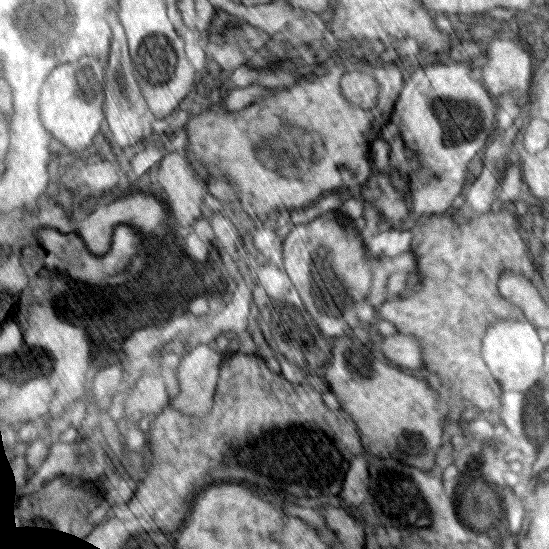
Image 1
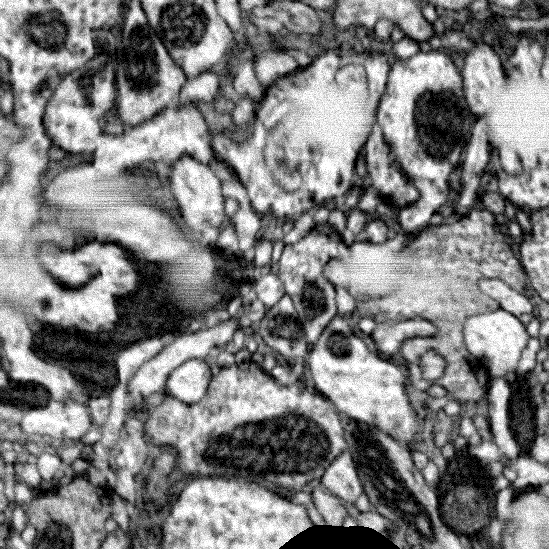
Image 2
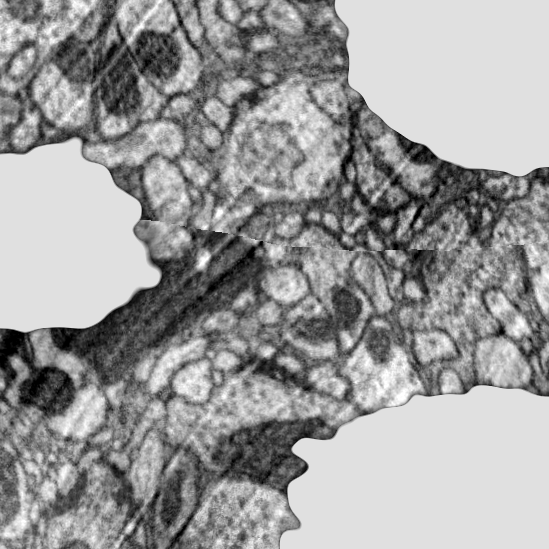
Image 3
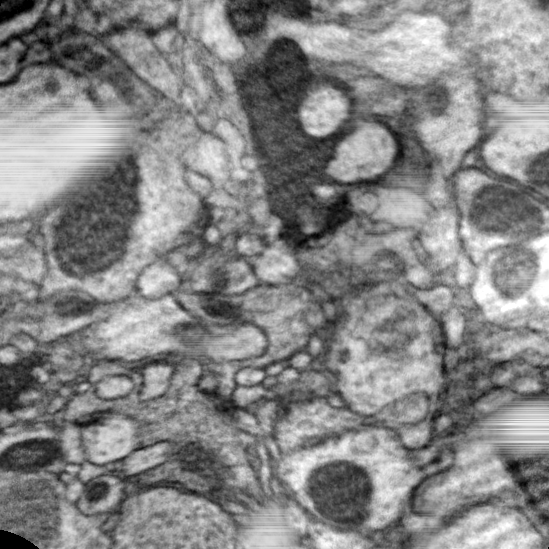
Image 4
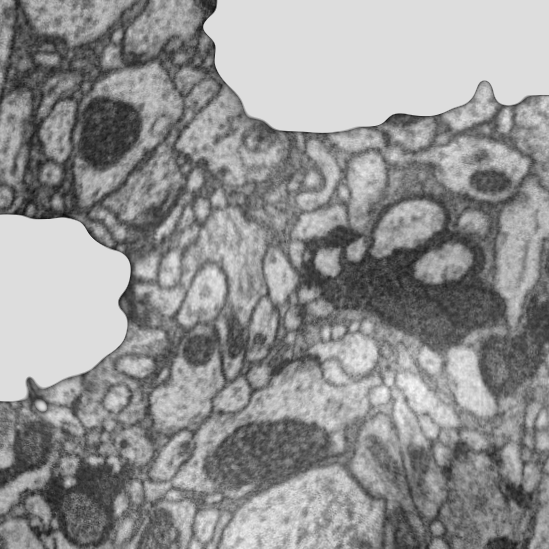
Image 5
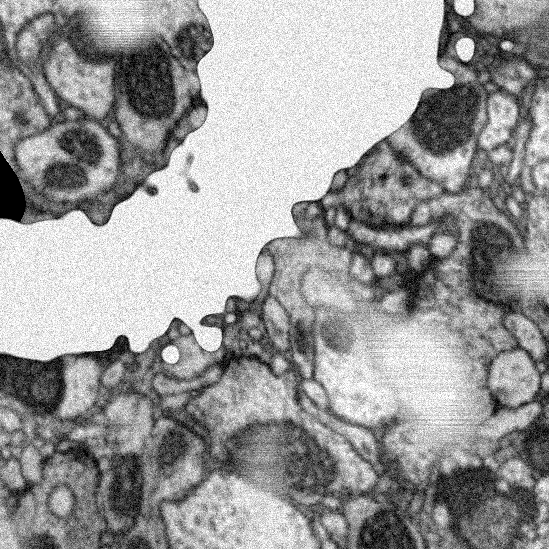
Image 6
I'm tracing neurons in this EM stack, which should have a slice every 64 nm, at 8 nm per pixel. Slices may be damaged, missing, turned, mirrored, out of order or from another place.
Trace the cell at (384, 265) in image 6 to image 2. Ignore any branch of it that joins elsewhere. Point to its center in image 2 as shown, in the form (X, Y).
(376, 229)

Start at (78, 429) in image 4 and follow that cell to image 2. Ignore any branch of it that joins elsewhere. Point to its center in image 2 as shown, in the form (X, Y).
(529, 360)

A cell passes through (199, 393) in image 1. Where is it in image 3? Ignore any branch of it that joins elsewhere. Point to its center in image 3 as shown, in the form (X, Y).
(192, 383)

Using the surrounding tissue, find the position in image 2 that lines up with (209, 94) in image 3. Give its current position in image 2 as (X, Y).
(239, 65)

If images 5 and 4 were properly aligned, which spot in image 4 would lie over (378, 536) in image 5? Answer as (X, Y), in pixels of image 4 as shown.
(65, 74)

